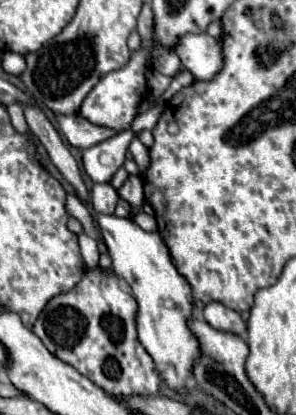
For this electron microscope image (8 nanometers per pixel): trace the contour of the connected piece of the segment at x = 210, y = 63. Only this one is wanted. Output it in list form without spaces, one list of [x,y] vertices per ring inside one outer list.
[[[208,33],[184,35],[174,47],[182,65],[192,73],[194,81],[210,81],[224,67],[222,41]]]

